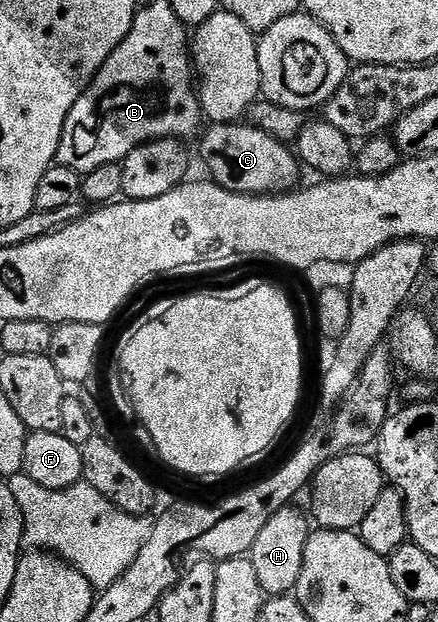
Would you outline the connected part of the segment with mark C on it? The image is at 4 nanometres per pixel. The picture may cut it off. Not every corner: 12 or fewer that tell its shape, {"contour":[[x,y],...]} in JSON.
{"contour":[[246,122],[211,124],[206,175],[246,196],[292,191],[294,151]]}

